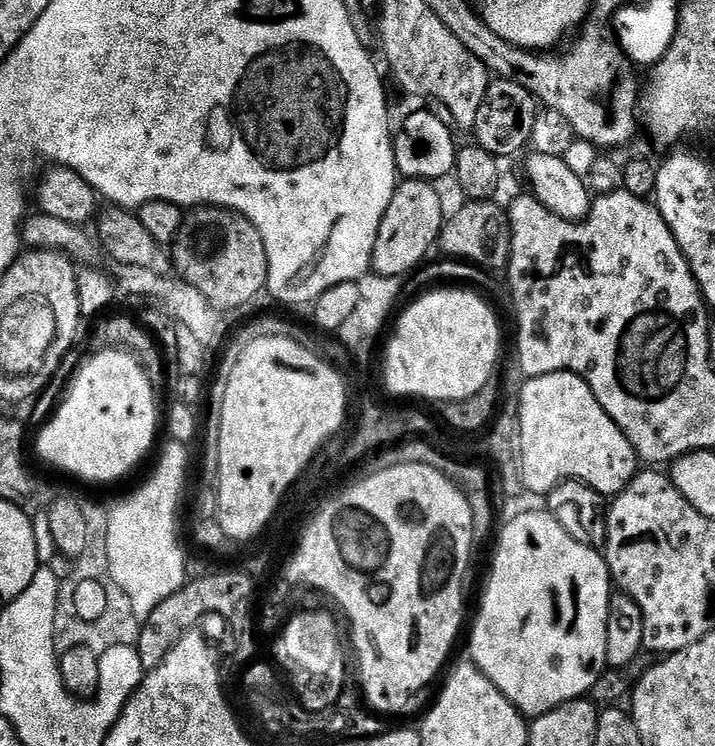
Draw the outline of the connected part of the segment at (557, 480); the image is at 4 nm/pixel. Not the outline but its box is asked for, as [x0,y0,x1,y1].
[520,372,638,498]

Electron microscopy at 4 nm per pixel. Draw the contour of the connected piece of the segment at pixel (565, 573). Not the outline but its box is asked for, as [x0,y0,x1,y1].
[470,510,614,718]

